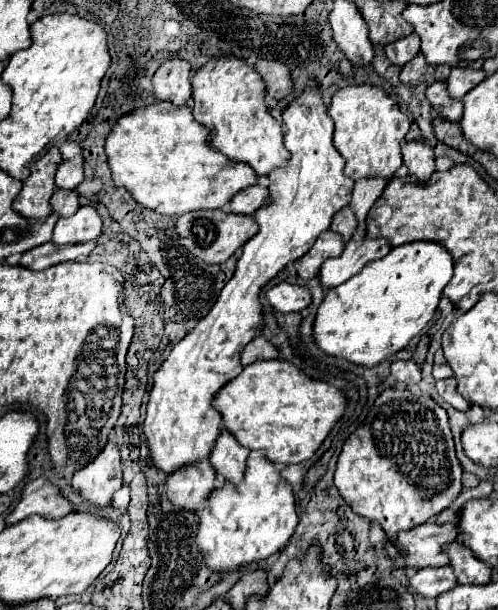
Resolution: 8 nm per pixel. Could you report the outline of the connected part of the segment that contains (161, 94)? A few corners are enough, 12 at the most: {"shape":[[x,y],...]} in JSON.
{"shape":[[170,59],[152,77],[160,101],[184,105],[190,95],[190,63]]}

